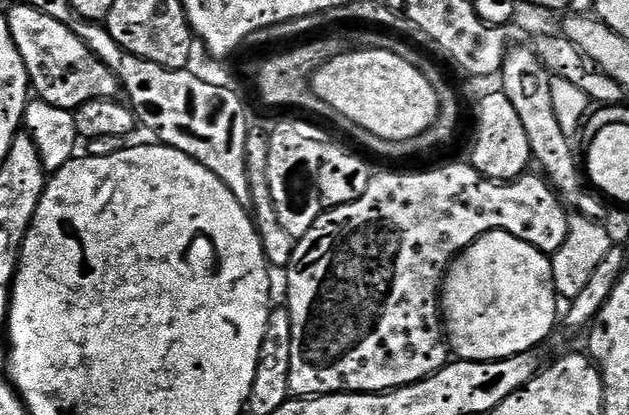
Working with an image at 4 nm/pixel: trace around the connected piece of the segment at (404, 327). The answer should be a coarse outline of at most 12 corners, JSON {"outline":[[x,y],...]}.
{"outline":[[377,173],[296,238],[289,391],[388,393],[451,350],[453,258],[552,255],[544,176]]}

